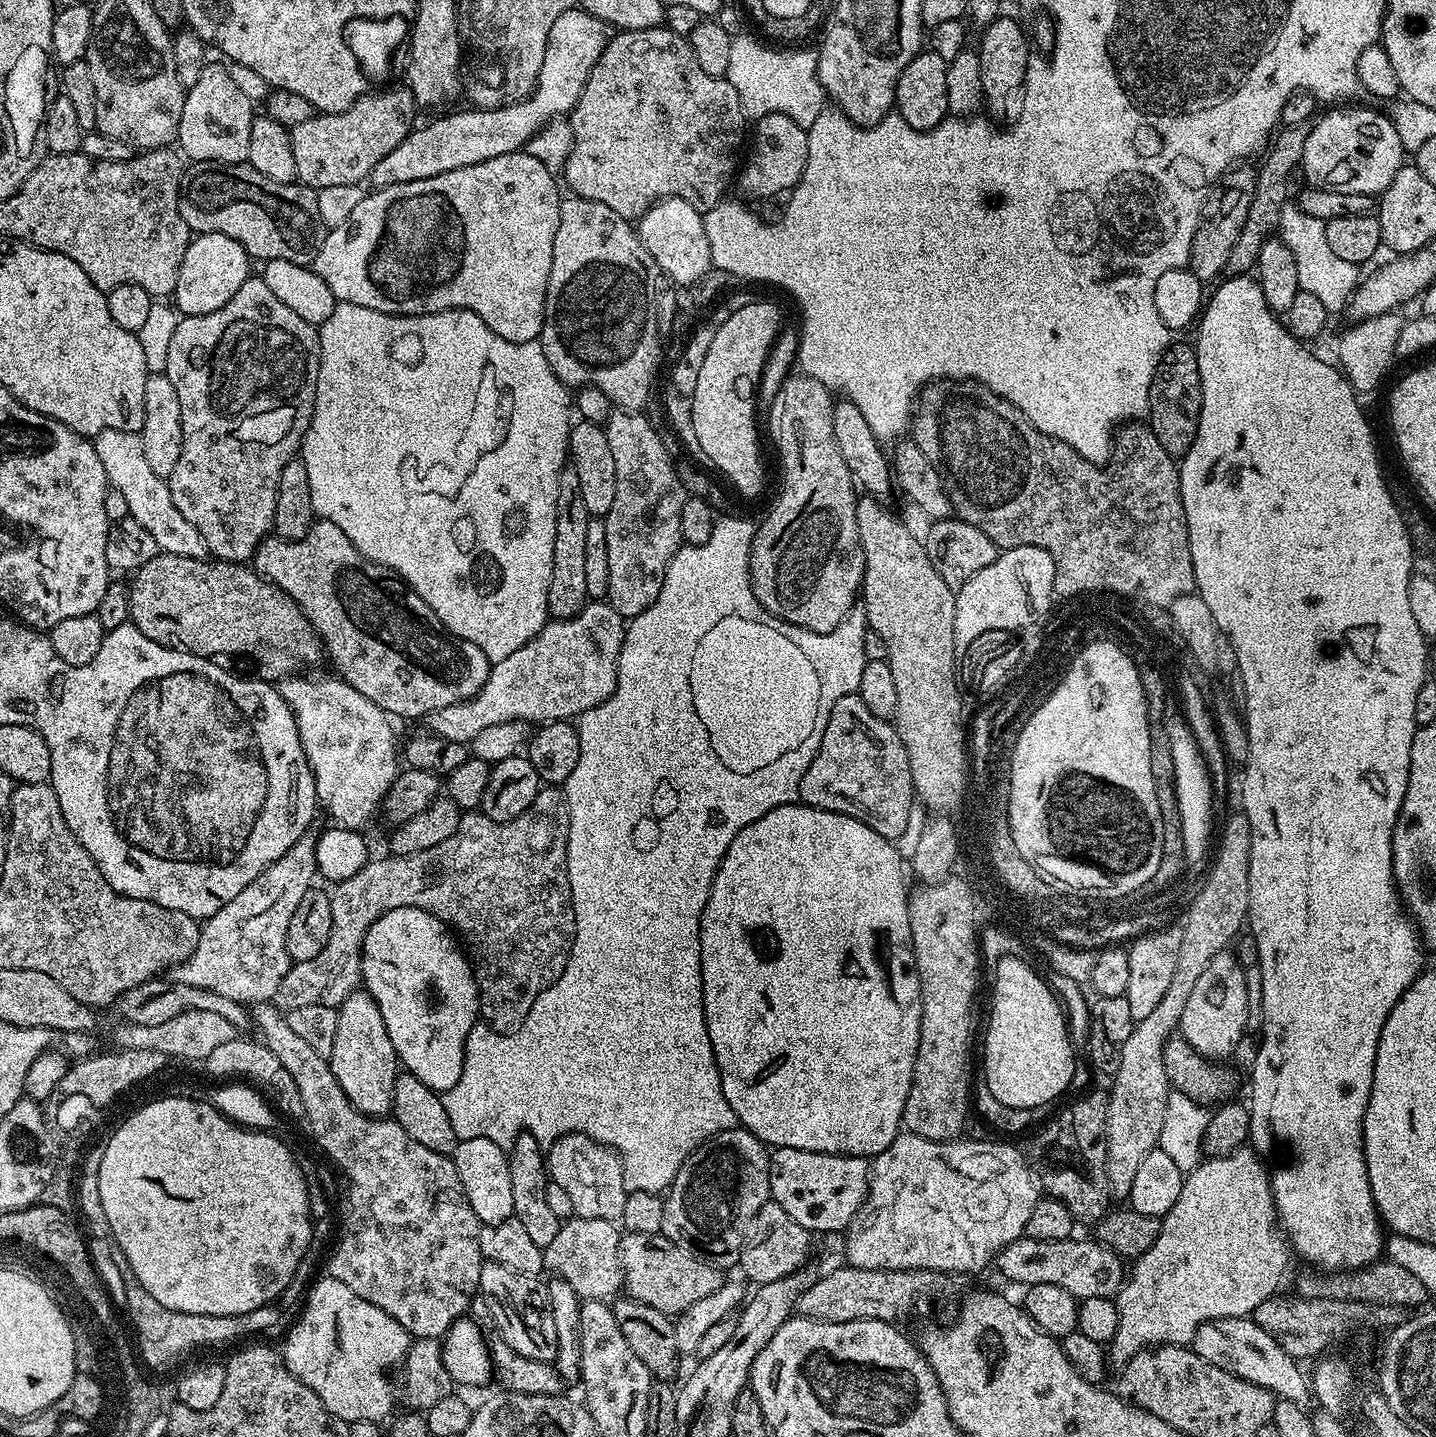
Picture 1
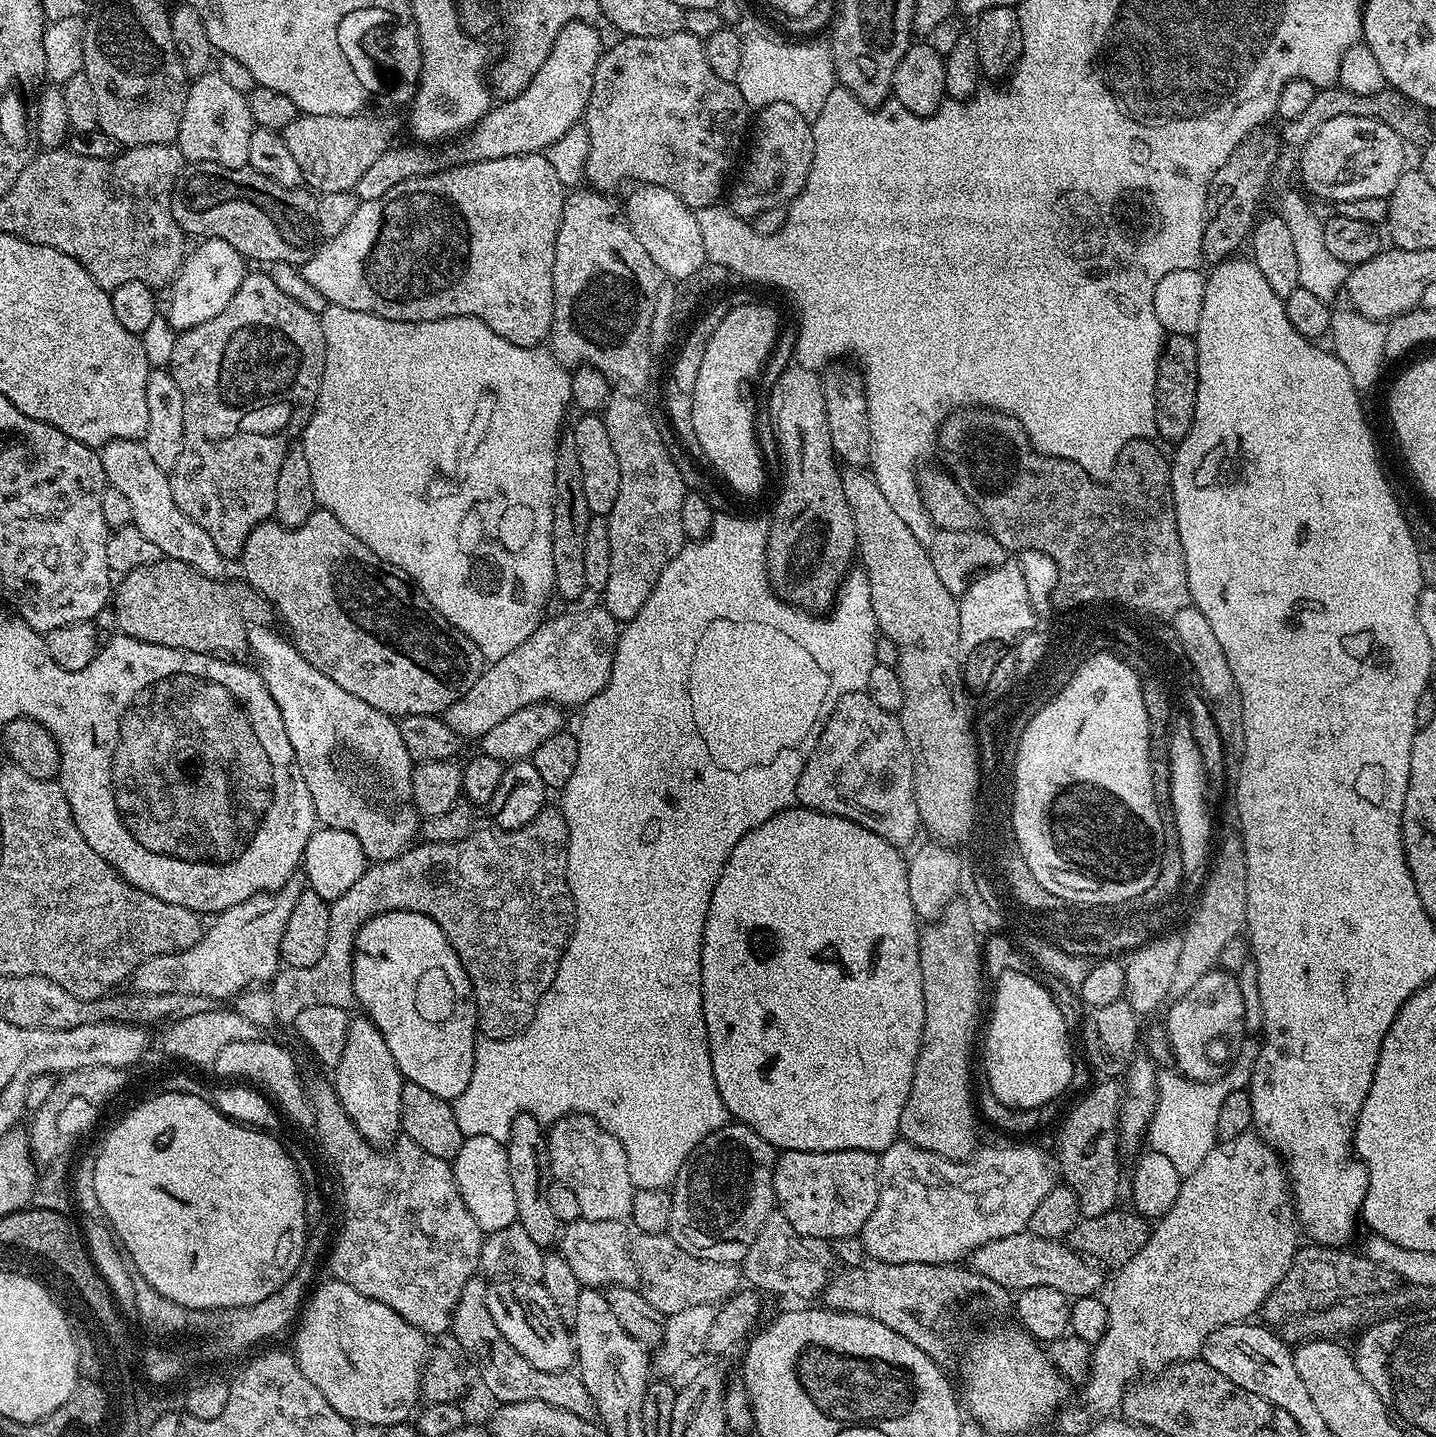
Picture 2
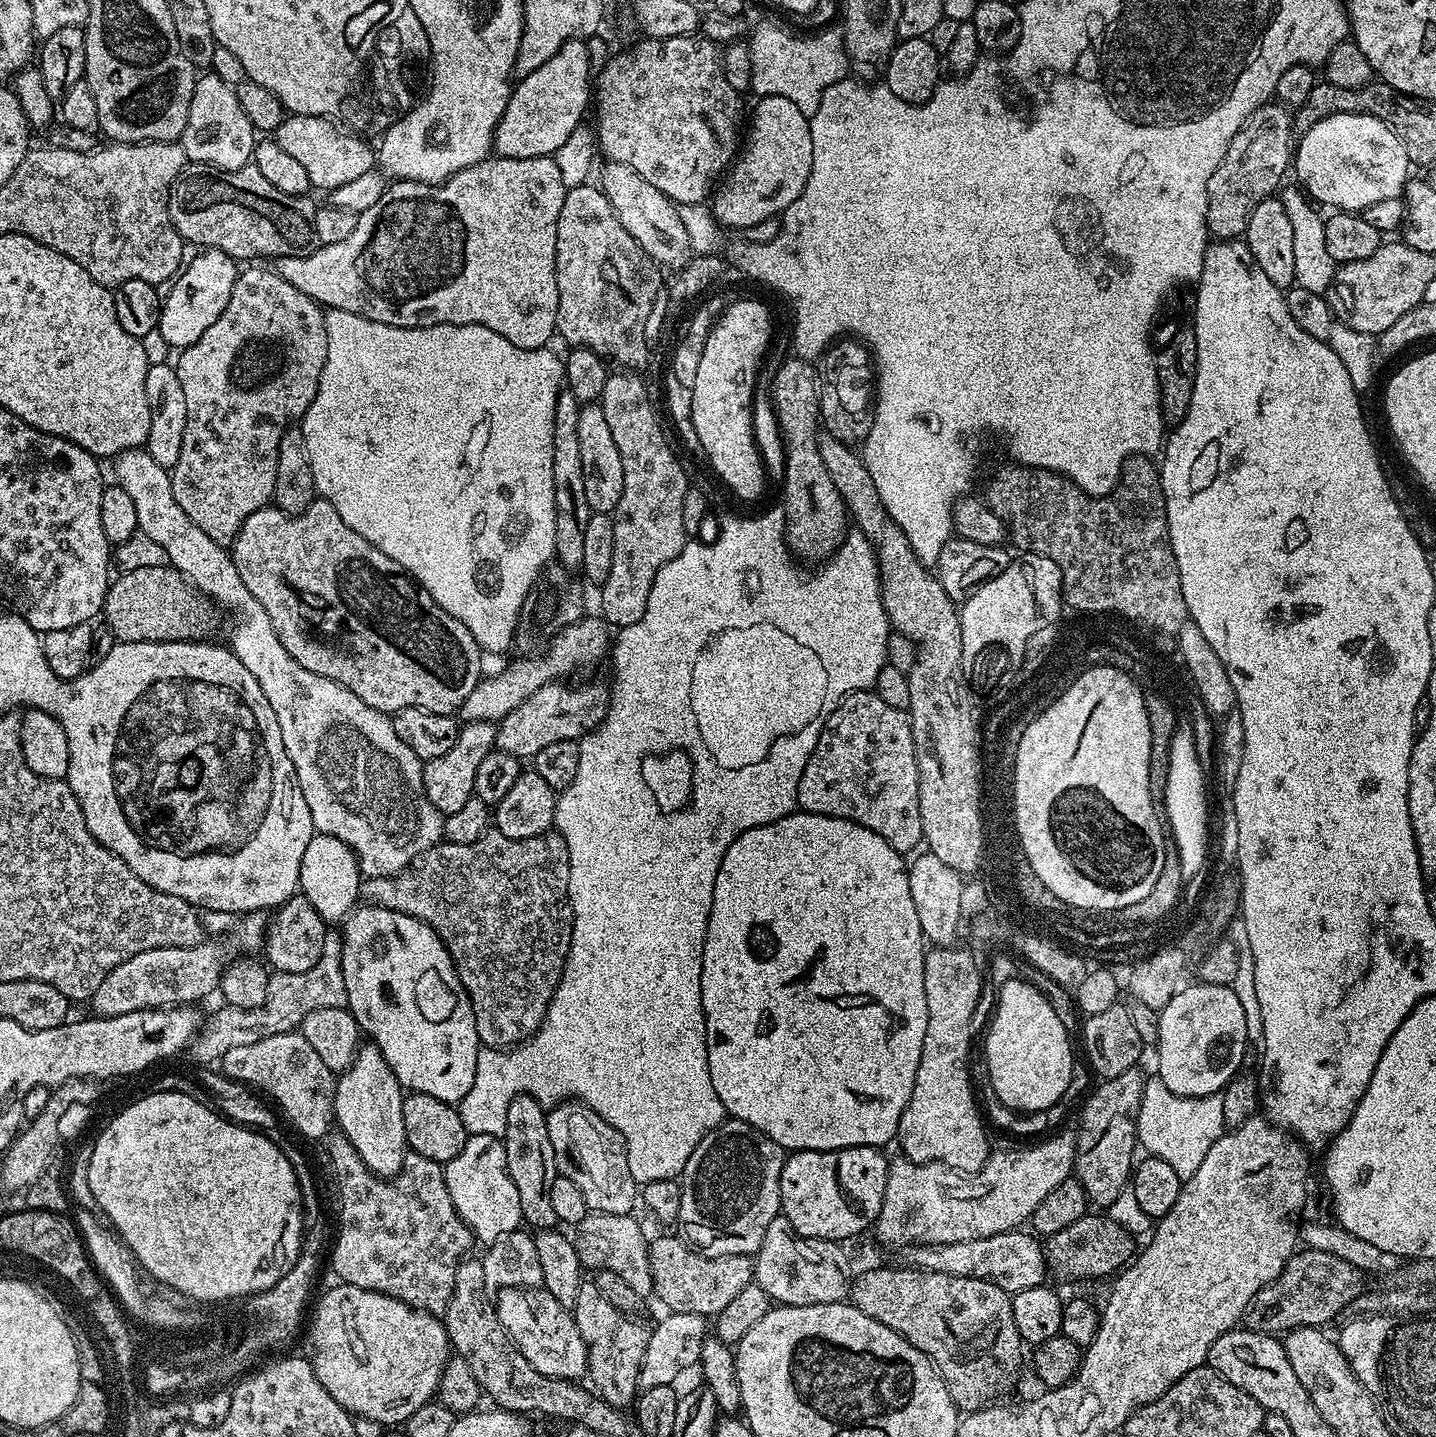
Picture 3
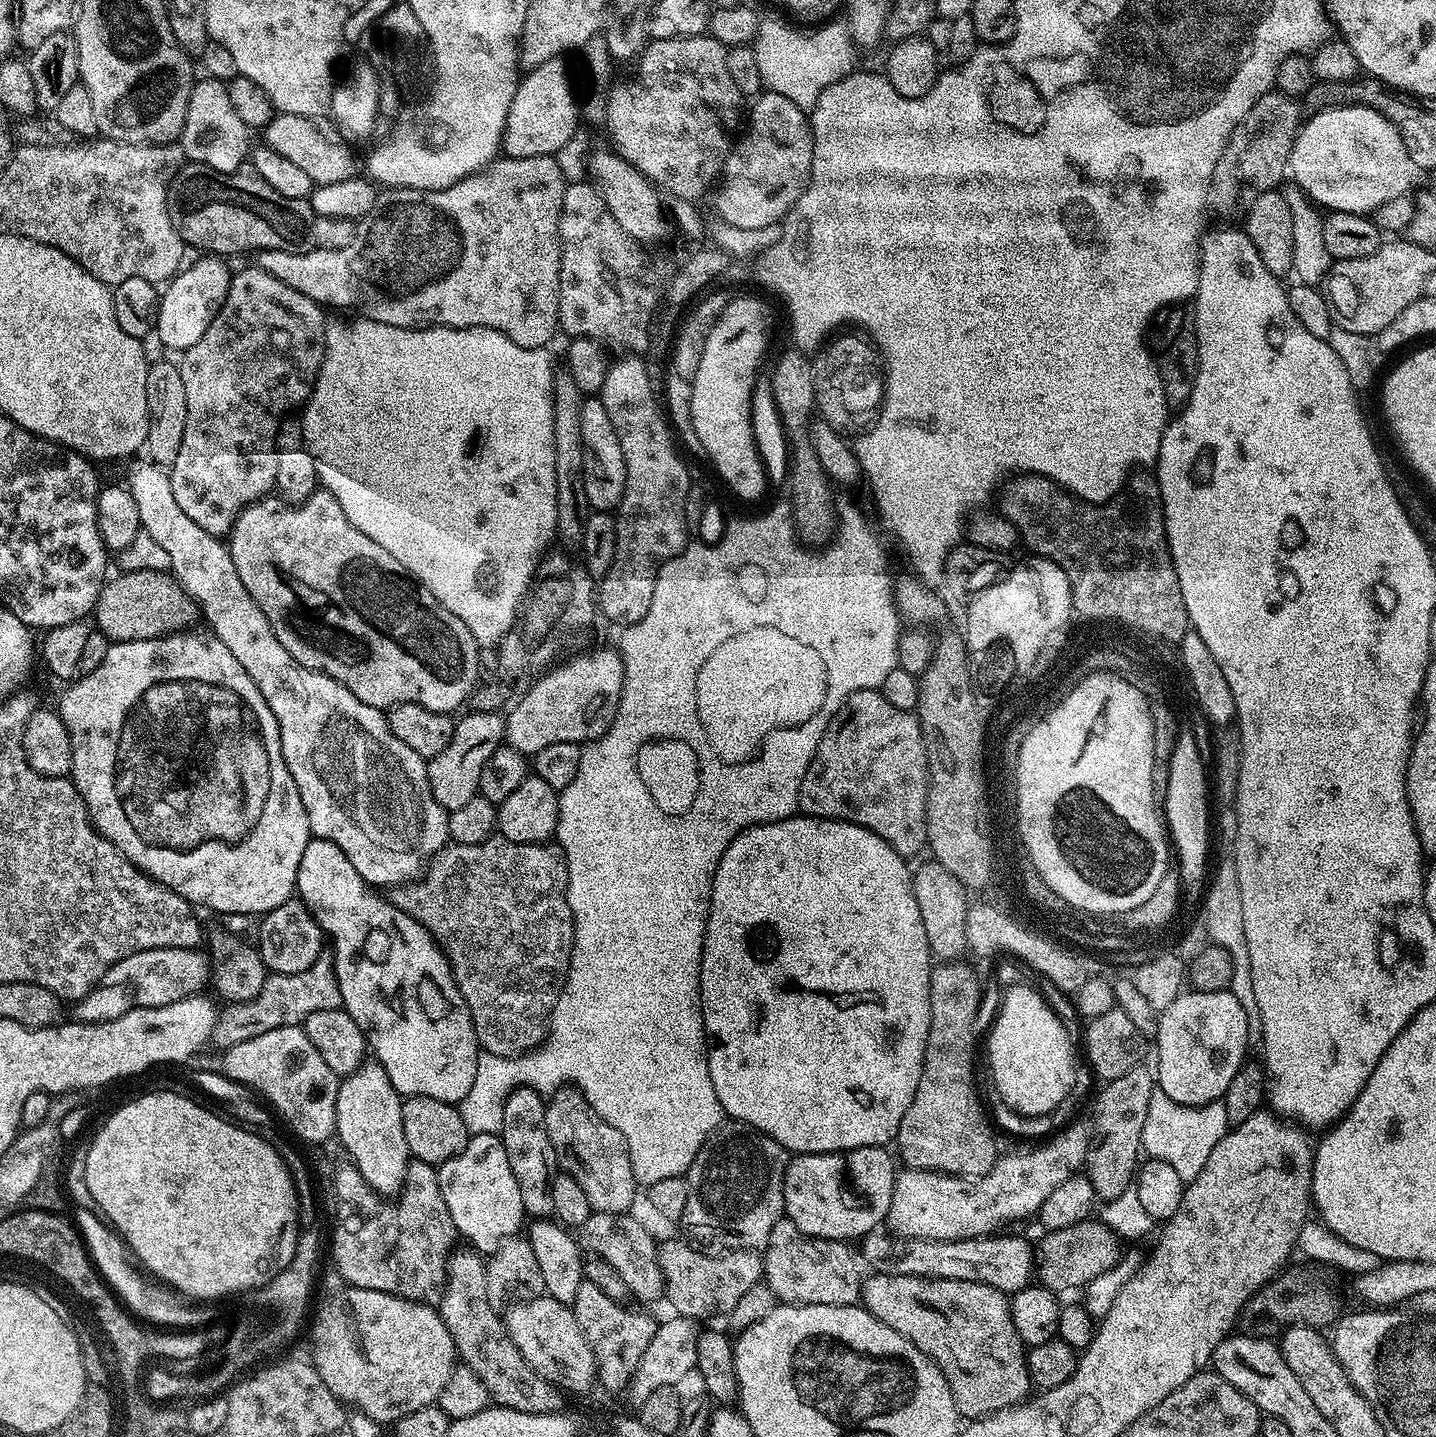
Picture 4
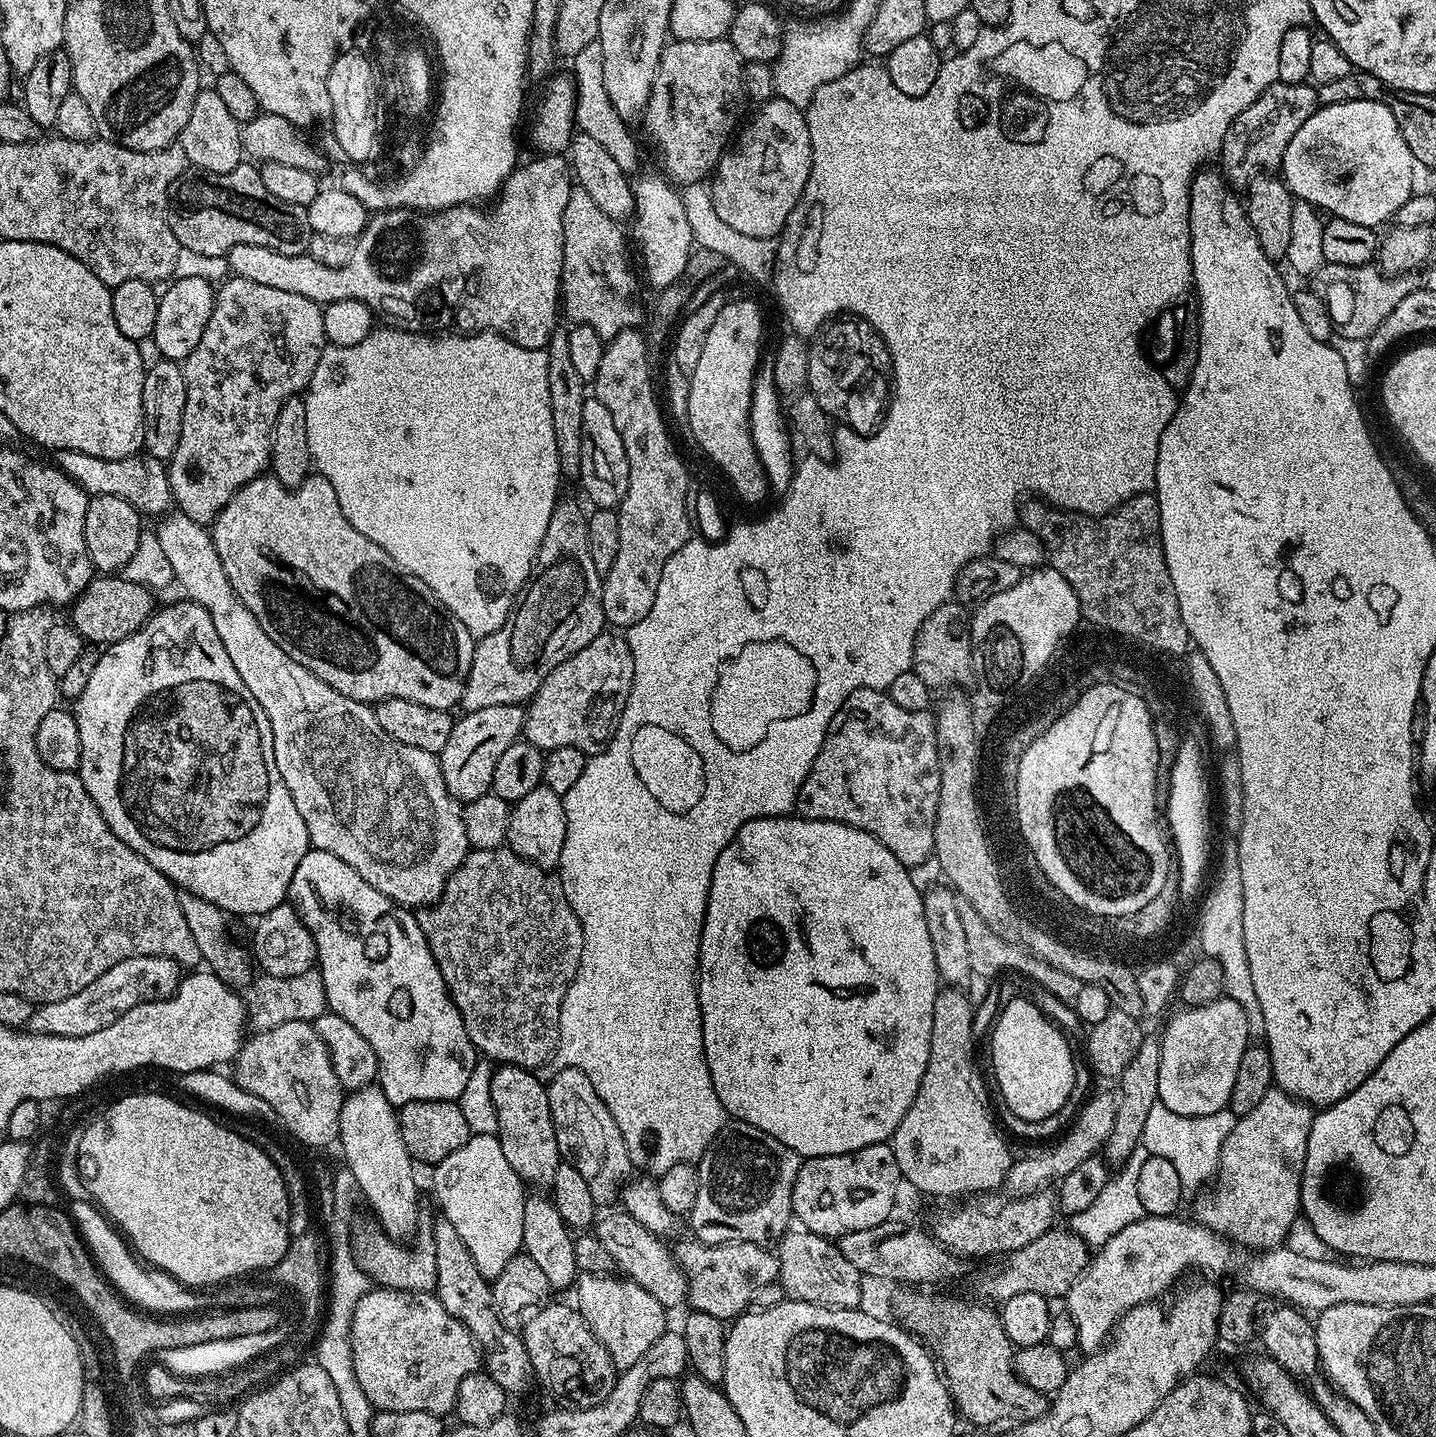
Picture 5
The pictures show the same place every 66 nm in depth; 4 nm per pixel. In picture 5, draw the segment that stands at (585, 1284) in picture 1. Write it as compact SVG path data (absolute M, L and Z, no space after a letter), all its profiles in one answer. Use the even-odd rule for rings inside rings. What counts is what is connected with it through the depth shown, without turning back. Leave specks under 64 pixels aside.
M617 1210L613 1216L603 1220L604 1217L595 1225L594 1235L600 1239L602 1246L606 1246L606 1250L610 1250L616 1268L627 1279L638 1282L642 1290L650 1290L650 1294L654 1294L654 1298L662 1302L664 1309L672 1310L680 1303L683 1305L688 1298L688 1280L678 1266L673 1249L667 1248L657 1233L646 1230L646 1226L639 1224L623 1210Z

